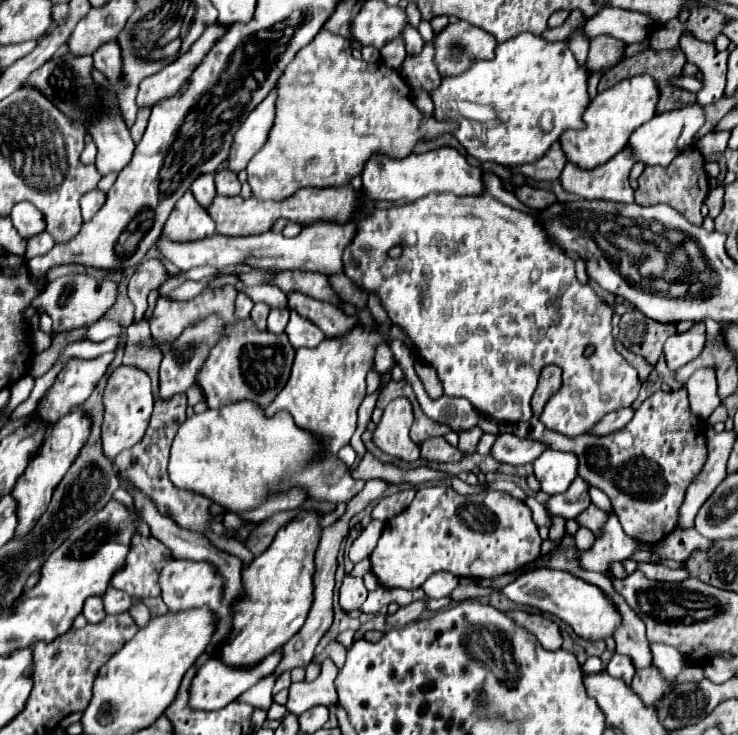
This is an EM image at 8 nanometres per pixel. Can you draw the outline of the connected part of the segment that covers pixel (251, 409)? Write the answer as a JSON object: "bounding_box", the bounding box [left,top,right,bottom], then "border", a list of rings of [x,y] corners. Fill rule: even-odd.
{"bounding_box":[168,400,366,512],"border":[[[242,400],[220,410],[206,410],[202,414],[190,416],[174,436],[168,474],[174,486],[202,494],[212,502],[220,504],[222,508],[226,508],[228,512],[256,510],[270,498],[280,496],[296,486],[302,488],[308,494],[308,498],[330,504],[350,502],[364,488],[366,482],[354,478],[350,474],[350,468],[342,460],[338,460],[336,454],[326,454],[326,458],[314,458],[314,454],[318,454],[318,442],[314,442],[314,434],[298,430],[290,414],[282,412],[266,416],[262,406],[250,400]]]}

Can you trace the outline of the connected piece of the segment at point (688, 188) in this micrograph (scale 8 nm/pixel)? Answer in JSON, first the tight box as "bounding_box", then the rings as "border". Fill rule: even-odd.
{"bounding_box":[636,146,710,224],"border":[[[696,146],[686,148],[682,154],[674,158],[674,162],[666,168],[662,166],[648,166],[642,176],[638,178],[638,188],[636,188],[636,204],[670,204],[676,208],[688,222],[692,224],[702,224],[702,214],[700,208],[704,204],[704,198],[710,190],[708,184],[708,174],[704,172],[704,156]]]}

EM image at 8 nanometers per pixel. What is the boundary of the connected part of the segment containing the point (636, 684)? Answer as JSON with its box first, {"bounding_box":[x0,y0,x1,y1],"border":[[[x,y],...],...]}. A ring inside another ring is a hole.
{"bounding_box":[630,666,668,706],"border":[[[650,666],[644,670],[636,670],[630,688],[642,698],[642,702],[646,702],[646,706],[654,706],[658,698],[662,698],[662,694],[668,690],[668,684],[662,678],[660,670],[656,666]]]}

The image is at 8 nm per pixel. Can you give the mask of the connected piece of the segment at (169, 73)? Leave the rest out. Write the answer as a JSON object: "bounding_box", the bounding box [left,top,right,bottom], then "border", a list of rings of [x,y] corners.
{"bounding_box":[136,26,224,106],"border":[[[210,26],[202,38],[198,38],[198,42],[194,42],[194,46],[190,46],[190,50],[186,54],[182,54],[182,58],[176,58],[174,62],[166,64],[158,74],[152,74],[150,78],[144,78],[140,82],[140,90],[136,96],[138,106],[154,106],[156,102],[176,94],[182,84],[186,82],[186,78],[192,74],[192,70],[202,62],[202,58],[206,56],[206,52],[214,46],[214,42],[218,38],[222,38],[224,34],[224,26]]]}

